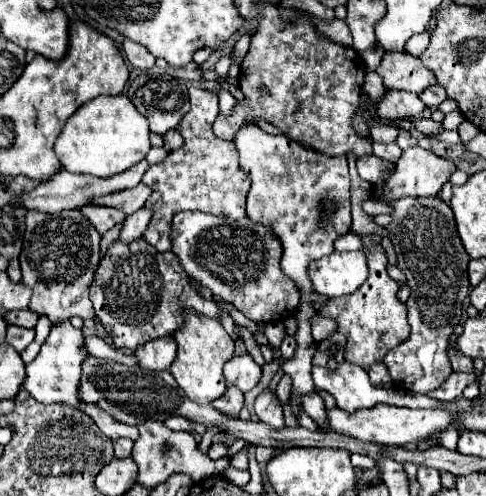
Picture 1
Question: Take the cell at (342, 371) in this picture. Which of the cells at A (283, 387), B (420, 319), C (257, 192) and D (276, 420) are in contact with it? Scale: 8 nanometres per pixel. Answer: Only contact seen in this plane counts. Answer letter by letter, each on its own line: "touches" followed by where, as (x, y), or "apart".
A: apart
B: touches (409, 390)
C: touches (312, 376)
D: apart

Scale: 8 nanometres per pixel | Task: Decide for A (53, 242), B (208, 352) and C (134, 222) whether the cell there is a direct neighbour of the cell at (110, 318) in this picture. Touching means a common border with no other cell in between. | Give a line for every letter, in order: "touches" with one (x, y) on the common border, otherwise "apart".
A: touches (90, 287)
B: touches (194, 312)
C: touches (130, 241)

